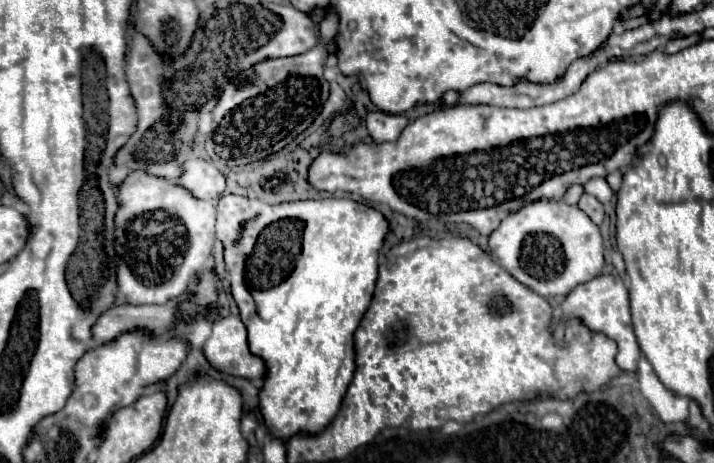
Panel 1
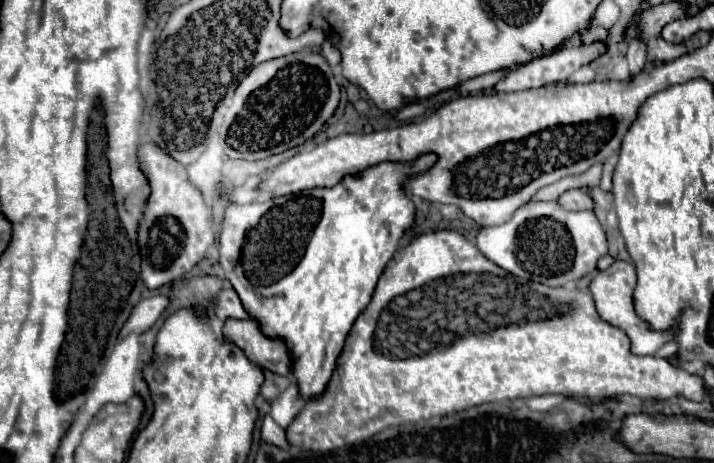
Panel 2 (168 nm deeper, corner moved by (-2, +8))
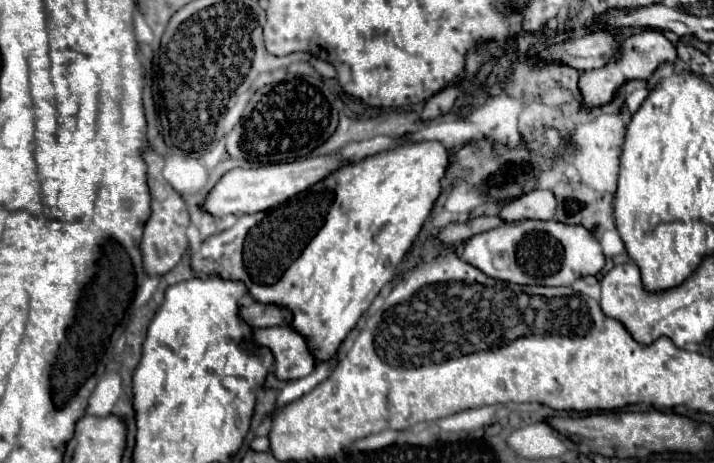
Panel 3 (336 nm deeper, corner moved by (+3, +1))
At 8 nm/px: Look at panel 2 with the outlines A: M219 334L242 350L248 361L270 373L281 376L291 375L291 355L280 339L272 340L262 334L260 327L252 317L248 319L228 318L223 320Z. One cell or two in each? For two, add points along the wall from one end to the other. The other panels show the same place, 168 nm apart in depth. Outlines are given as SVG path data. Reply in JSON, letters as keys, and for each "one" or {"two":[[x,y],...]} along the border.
{"A":"one"}

